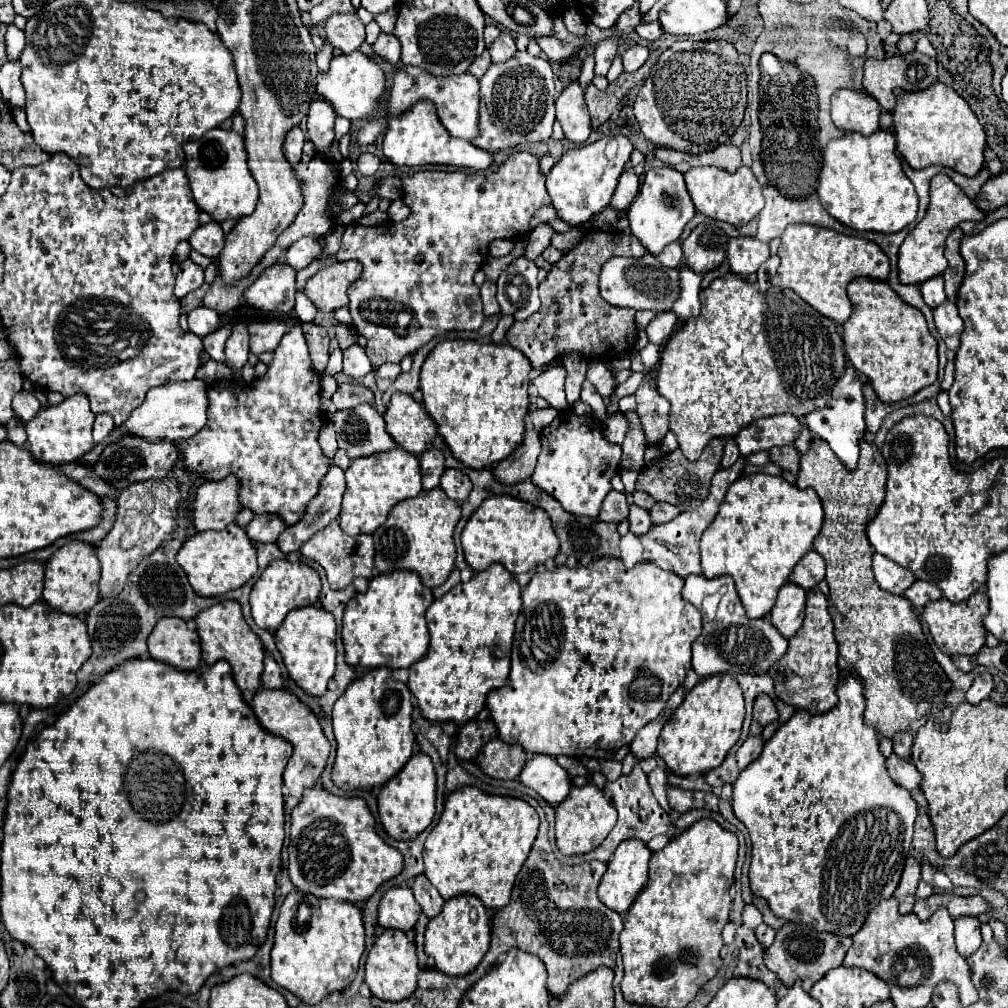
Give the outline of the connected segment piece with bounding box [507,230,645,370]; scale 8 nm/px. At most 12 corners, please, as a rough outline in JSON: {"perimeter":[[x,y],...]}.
{"perimeter":[[587,234],[539,284],[541,310],[507,342],[543,370],[577,352],[633,348],[635,310],[599,296],[611,256],[645,254],[635,236]]}

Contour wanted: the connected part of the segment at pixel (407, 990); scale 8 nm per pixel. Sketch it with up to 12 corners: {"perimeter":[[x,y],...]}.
{"perimeter":[[405,932],[377,936],[365,962],[373,996],[415,992],[415,944]]}

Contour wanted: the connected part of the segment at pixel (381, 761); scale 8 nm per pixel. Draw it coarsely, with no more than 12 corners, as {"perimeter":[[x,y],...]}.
{"perimeter":[[387,666],[333,708],[333,782],[369,790],[415,748],[407,684]]}

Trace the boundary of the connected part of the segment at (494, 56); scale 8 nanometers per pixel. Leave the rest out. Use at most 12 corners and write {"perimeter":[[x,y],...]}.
{"perimeter":[[501,32],[487,50],[495,64],[517,52],[513,36]]}

